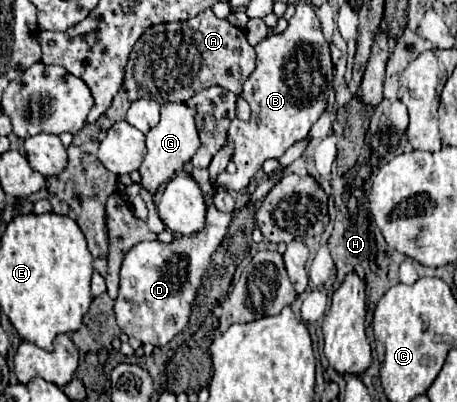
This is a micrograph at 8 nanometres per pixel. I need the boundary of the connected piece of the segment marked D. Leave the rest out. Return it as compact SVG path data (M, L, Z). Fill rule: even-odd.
M210 206L206 230L200 230L198 234L192 234L192 236L180 236L172 244L164 244L158 240L140 242L124 256L122 270L120 270L120 292L118 292L118 298L114 304L116 322L122 328L122 332L138 338L144 344L150 342L152 346L166 346L176 334L180 334L184 330L188 316L190 316L190 306L202 284L202 276L210 264L210 256L220 246L230 220L232 220L232 214L218 212L214 206Z

